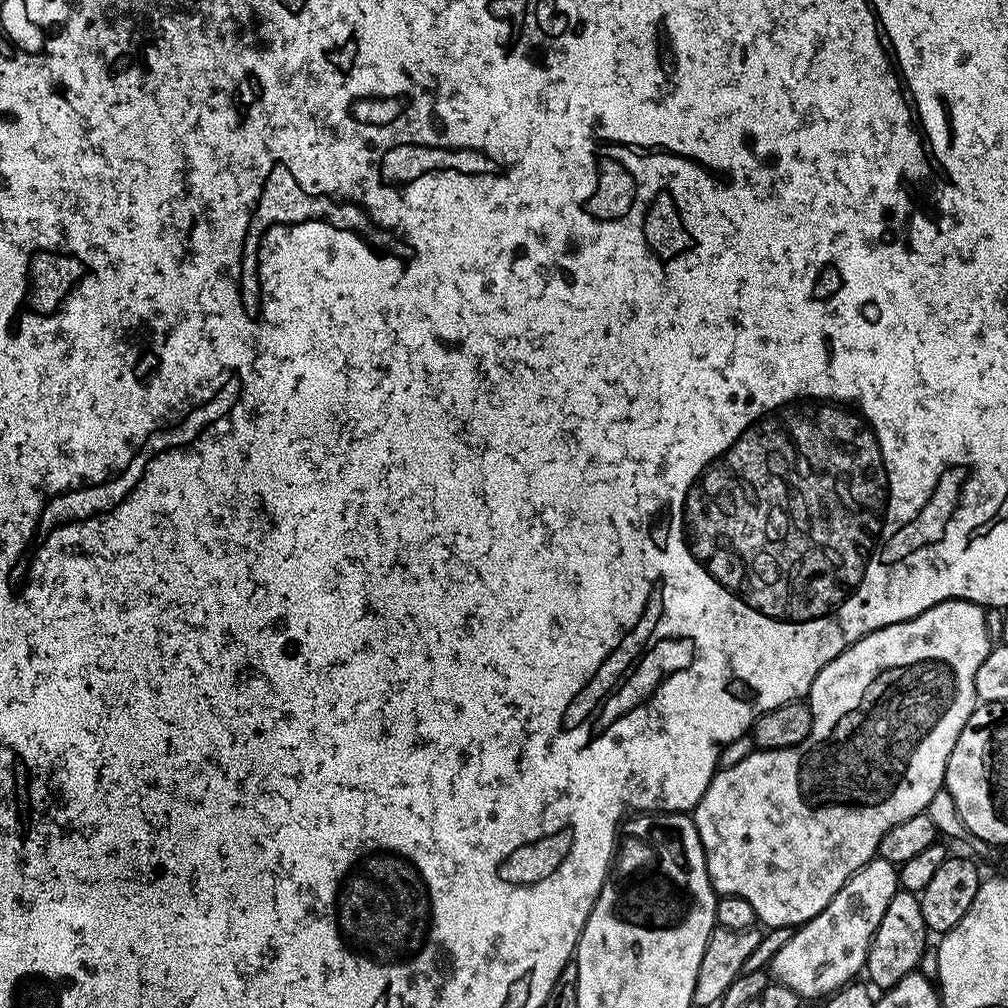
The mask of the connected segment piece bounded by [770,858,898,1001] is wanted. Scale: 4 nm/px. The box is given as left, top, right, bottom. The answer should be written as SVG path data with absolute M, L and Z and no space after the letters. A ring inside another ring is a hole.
M874 858L863 864L842 890L813 920L807 920L793 931L792 936L774 954L770 965L775 983L790 986L805 1001L827 998L843 988L845 984L855 981L861 975L868 962L868 947L873 934L890 906L890 898L898 890L897 865ZM820 996L820 997L819 997Z

